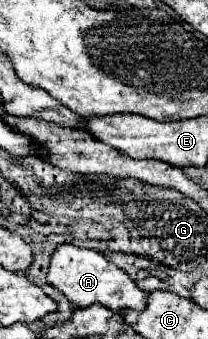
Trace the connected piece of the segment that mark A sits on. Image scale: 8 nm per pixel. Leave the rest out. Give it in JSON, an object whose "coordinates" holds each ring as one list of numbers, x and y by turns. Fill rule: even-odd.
{"coordinates":[[60,243,52,253,48,269,50,269,46,275,48,283,52,287,56,287,58,291,62,291,74,307,88,307,88,305,100,303,114,311,122,311,122,309,138,309,140,311,146,305,148,293,140,291,136,287,136,283,120,267,116,267,112,261,108,261,98,251,80,249,72,243]]}

